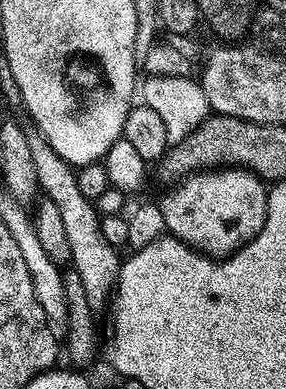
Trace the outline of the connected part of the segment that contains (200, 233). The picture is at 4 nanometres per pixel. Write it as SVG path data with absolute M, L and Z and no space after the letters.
M212 169L188 175L158 200L165 228L174 238L208 256L226 257L251 242L267 220L268 188L246 169Z

